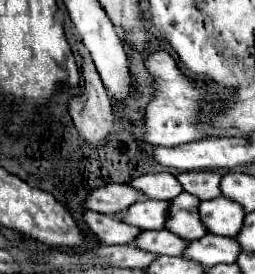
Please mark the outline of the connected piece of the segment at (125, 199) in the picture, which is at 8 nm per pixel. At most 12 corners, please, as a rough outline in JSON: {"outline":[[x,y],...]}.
{"outline":[[127,184],[93,190],[83,206],[101,214],[119,214],[141,194]]}

